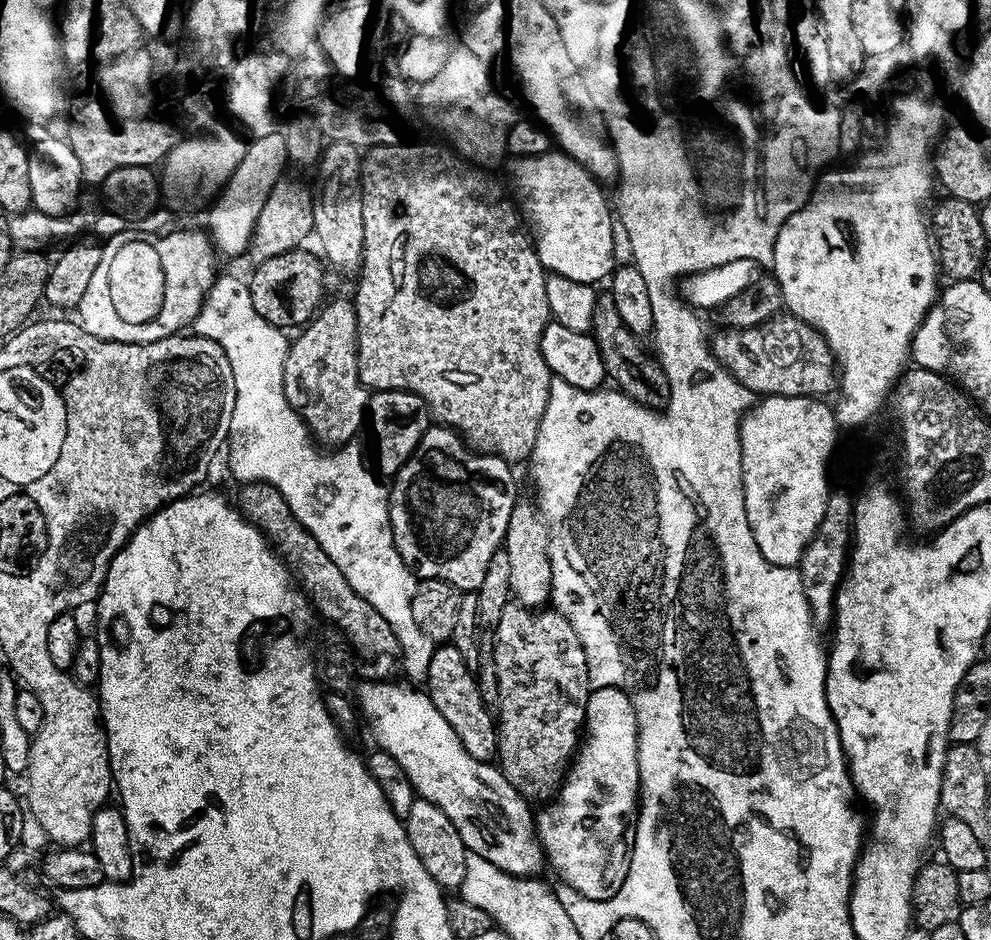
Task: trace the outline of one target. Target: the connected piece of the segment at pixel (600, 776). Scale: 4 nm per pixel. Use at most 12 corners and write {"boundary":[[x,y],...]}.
{"boundary":[[596,688],[554,802],[535,817],[563,883],[608,900],[628,873],[636,711]]}

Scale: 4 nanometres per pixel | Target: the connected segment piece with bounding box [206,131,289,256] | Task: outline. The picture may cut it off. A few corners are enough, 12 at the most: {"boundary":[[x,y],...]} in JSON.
{"boundary":[[279,131],[253,139],[210,204],[217,253],[247,253],[258,210],[285,175]]}

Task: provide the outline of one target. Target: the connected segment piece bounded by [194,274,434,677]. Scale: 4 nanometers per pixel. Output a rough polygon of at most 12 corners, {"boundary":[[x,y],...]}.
{"boundary":[[217,275],[195,335],[234,370],[226,441],[390,622],[405,670],[434,644],[389,489],[359,443],[323,456],[286,402],[290,343]]}

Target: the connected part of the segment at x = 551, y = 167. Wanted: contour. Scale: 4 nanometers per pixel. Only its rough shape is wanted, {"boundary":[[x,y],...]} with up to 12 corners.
{"boundary":[[559,150],[511,163],[551,275],[595,285],[617,263],[614,212]]}

